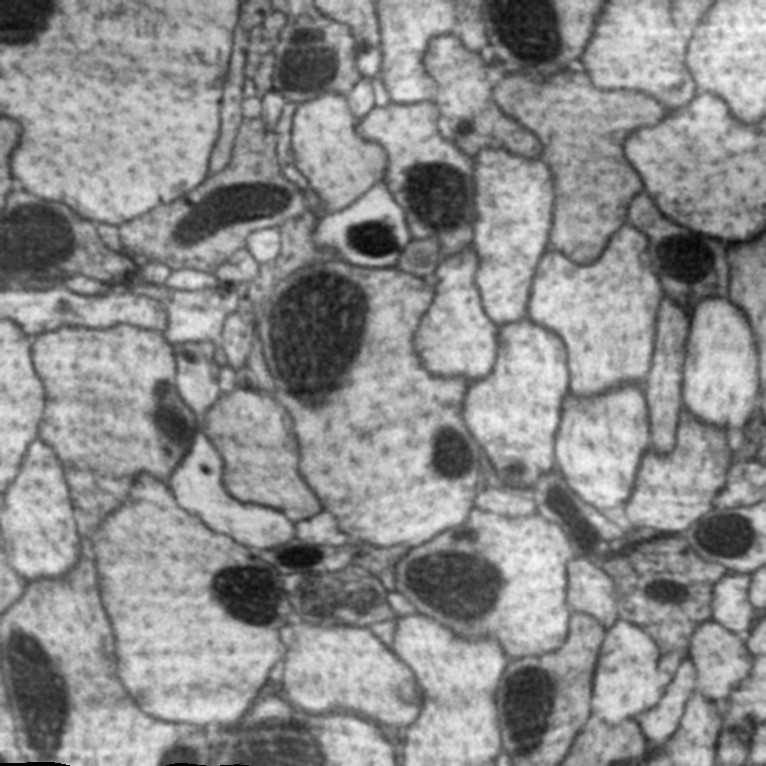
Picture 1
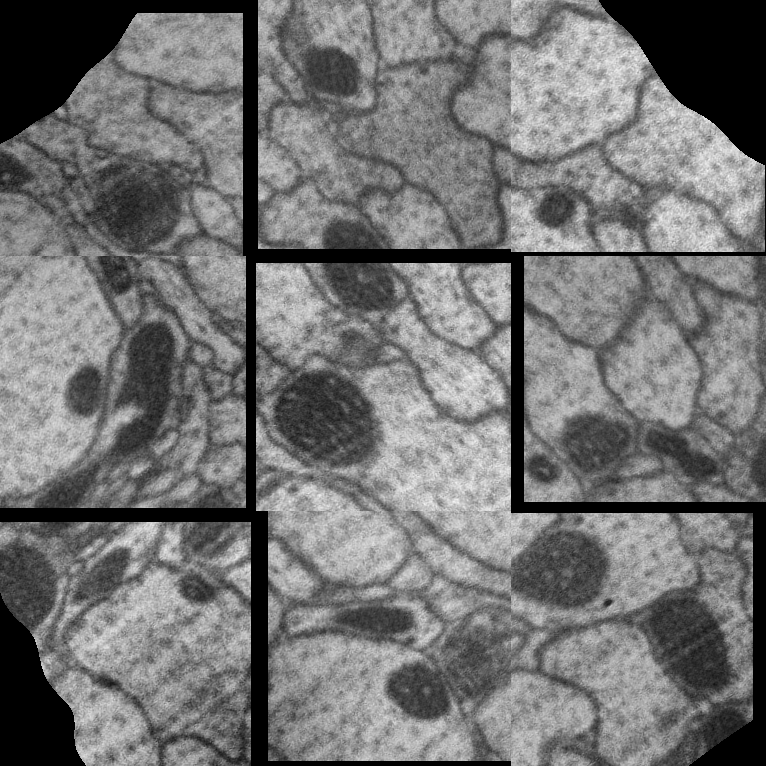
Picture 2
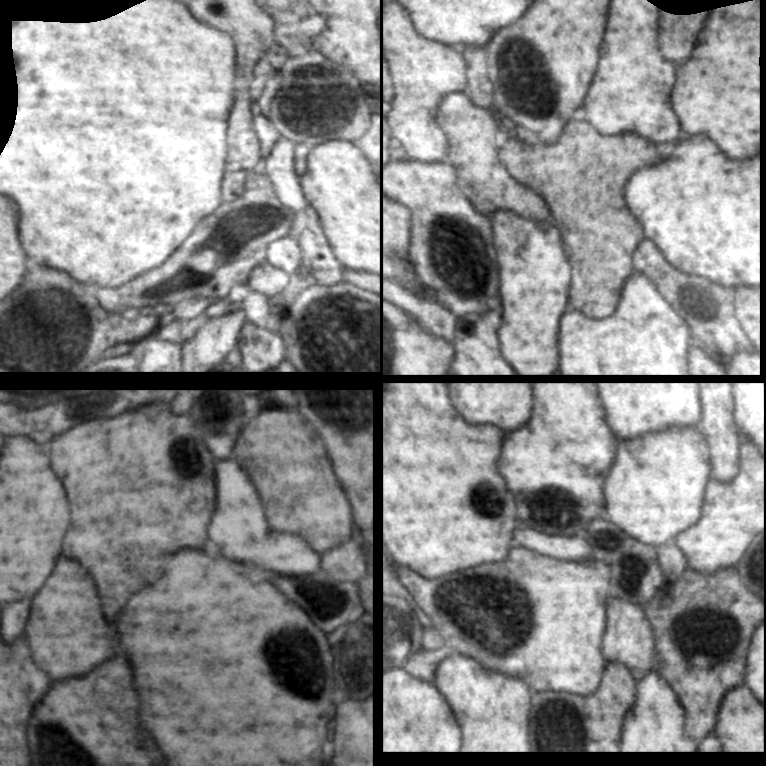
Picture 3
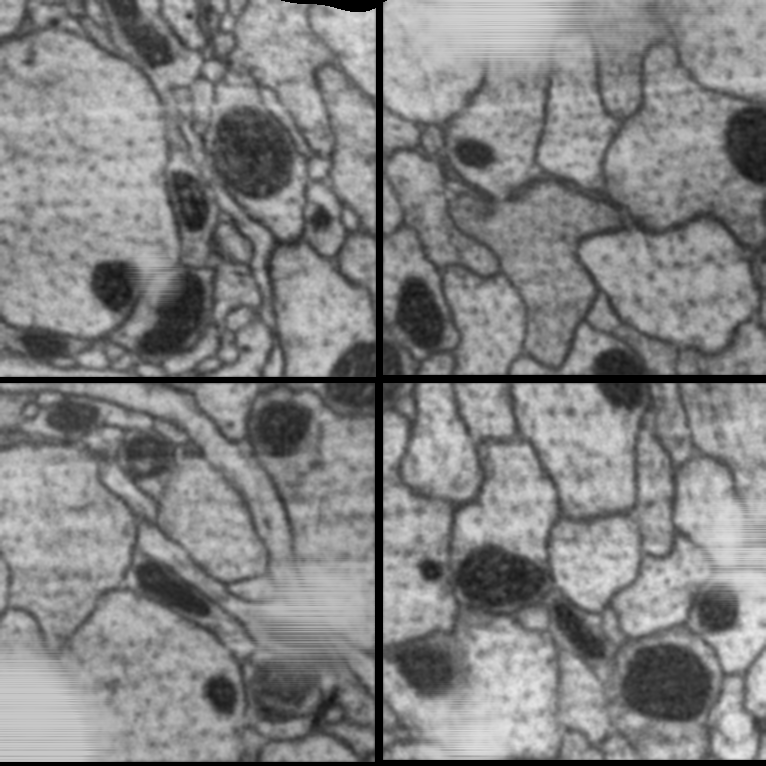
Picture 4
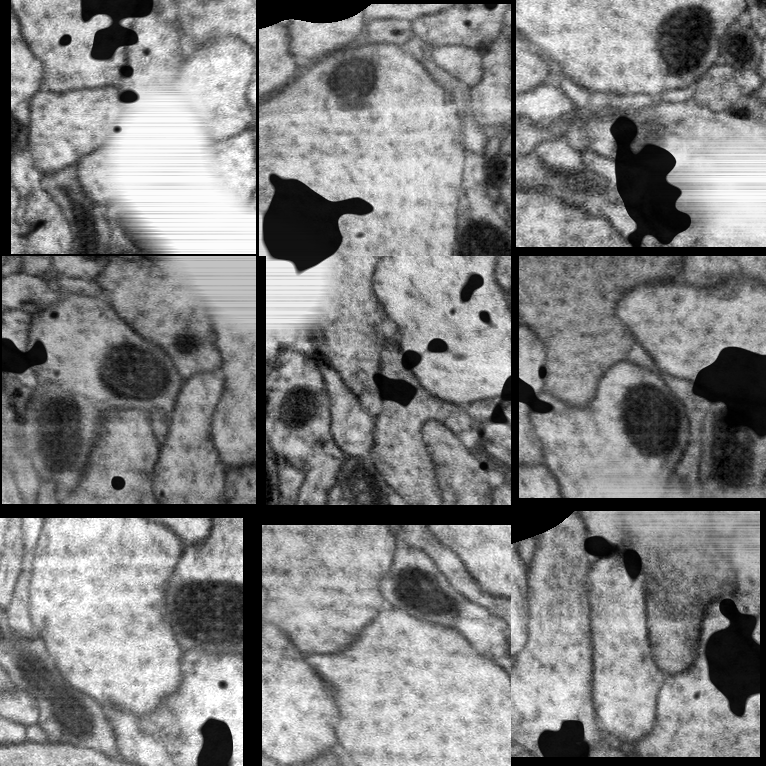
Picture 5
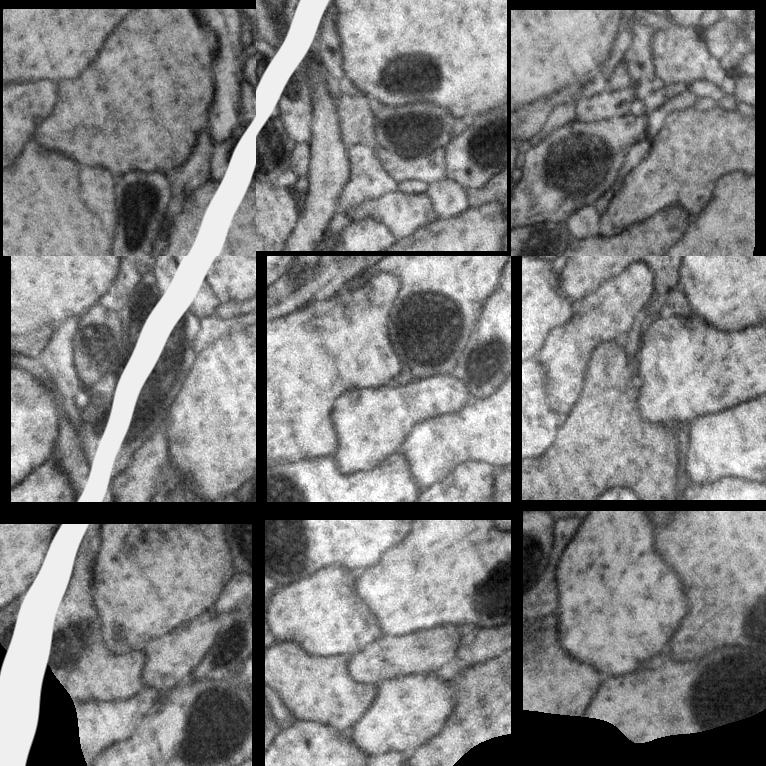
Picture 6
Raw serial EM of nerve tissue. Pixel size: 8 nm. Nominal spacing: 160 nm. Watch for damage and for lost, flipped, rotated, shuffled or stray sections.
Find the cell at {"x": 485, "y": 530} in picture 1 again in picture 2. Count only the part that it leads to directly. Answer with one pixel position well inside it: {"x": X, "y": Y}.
{"x": 616, "y": 554}

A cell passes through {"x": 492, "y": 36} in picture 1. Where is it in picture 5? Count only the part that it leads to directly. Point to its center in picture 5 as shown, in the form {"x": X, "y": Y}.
{"x": 551, "y": 696}

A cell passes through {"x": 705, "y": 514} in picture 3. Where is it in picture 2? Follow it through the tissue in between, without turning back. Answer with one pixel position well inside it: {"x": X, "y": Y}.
{"x": 734, "y": 382}

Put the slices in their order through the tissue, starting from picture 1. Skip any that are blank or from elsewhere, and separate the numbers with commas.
1, 3, 2, 4, 6, 5

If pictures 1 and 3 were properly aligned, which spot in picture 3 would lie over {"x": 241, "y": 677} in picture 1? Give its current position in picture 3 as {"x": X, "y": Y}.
{"x": 290, "y": 755}

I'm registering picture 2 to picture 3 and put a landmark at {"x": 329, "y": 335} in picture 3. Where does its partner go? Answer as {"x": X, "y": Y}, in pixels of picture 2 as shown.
{"x": 298, "y": 411}

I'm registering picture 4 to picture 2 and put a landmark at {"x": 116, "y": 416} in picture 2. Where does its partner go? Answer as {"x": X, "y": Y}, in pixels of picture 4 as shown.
{"x": 130, "y": 313}

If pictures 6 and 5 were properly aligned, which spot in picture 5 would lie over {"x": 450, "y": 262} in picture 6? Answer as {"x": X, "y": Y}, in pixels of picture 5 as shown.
{"x": 69, "y": 321}

